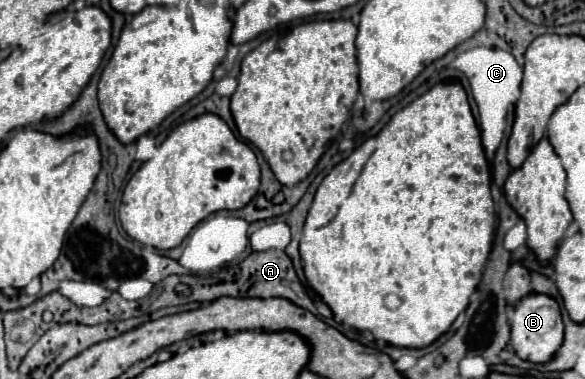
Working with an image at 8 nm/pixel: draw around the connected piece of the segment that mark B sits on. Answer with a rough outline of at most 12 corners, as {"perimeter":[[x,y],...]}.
{"perimeter":[[524,295],[510,315],[518,357],[546,363],[562,345],[560,305]]}

